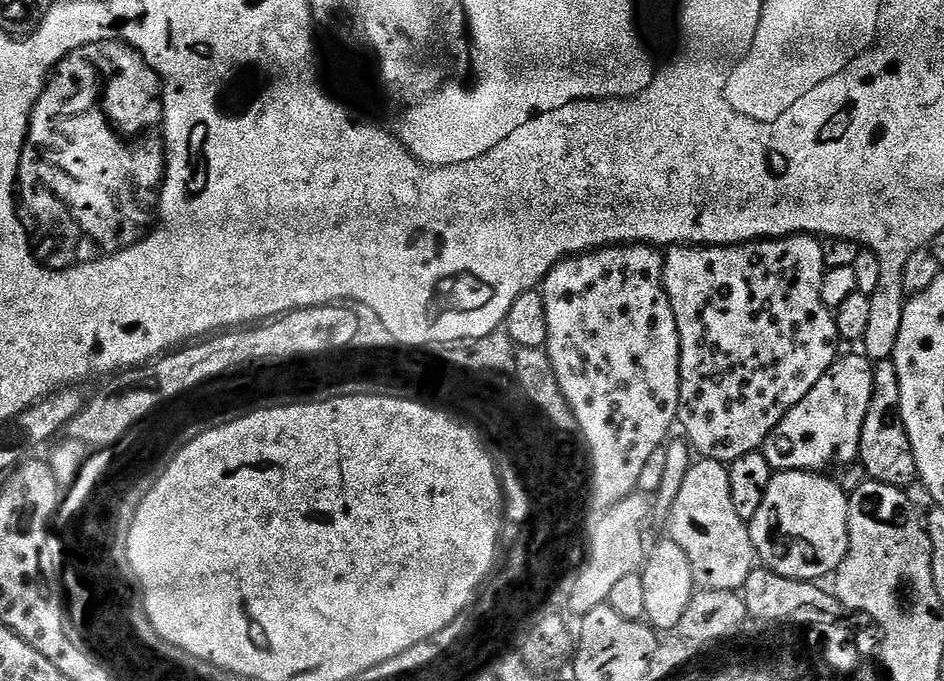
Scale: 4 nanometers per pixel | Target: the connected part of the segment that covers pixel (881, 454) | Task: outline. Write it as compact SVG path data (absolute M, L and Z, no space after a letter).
M892 359L878 360L875 361L872 373L874 374L874 390L870 398L870 410L866 410L866 422L862 424L859 463L866 466L870 480L907 490L918 480L918 477L914 450L910 446L906 426L900 417L902 390L898 382L898 370Z

